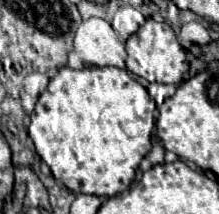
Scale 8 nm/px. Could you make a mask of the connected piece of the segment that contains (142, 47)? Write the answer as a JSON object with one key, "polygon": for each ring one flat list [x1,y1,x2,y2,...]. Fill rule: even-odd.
{"polygon":[[147,19,139,27,139,31,133,33,127,39,125,49,127,53,125,61,127,69,131,73,143,77,149,83,157,81,157,83,173,83,175,85,175,83,181,81,183,73,187,73,187,69,189,69,189,63,185,59,185,49,179,45,175,31,167,23]]}

